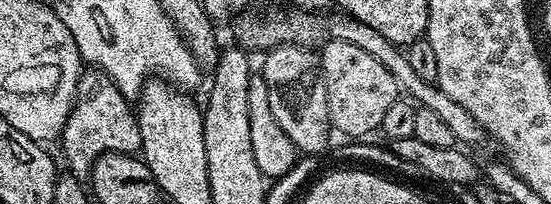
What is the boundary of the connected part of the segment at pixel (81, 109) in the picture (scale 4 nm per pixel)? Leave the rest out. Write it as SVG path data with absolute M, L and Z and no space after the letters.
M85 70L76 86L76 100L72 103L68 120L58 140L59 146L64 146L64 159L68 162L67 170L78 178L87 180L91 176L94 161L99 155L104 155L107 151L131 155L140 151L141 141L142 133L138 129L136 113L130 100L114 85L114 81L110 81L110 77L104 71Z

